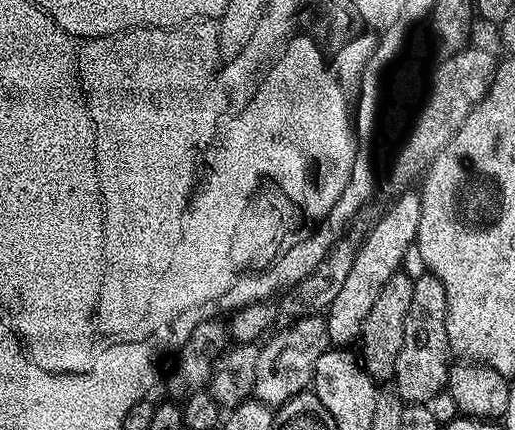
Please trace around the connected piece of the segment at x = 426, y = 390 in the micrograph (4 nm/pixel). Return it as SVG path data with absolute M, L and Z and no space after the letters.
M428 273L413 280L411 309L407 309L403 329L403 349L395 361L395 391L409 405L427 405L436 394L446 390L451 366L447 341L447 297L443 285Z

